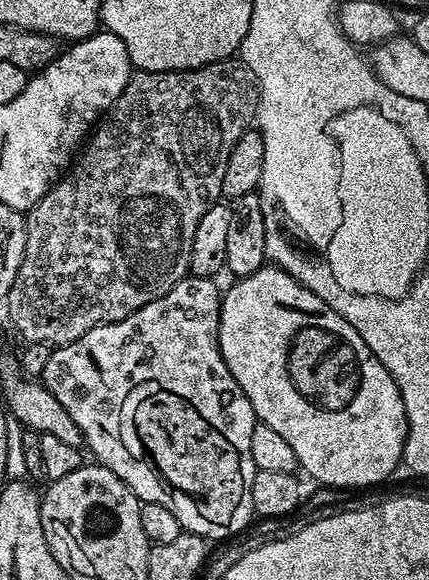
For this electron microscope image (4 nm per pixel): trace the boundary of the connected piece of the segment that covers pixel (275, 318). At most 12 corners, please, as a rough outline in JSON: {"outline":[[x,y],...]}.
{"outline":[[271,265],[220,301],[257,420],[328,489],[404,458],[394,377]]}

